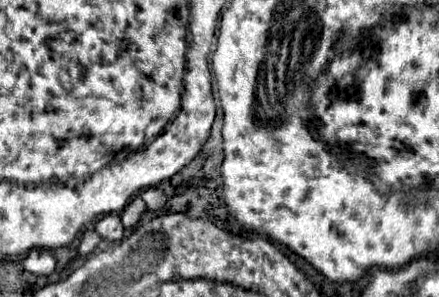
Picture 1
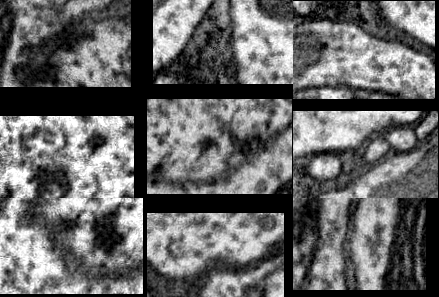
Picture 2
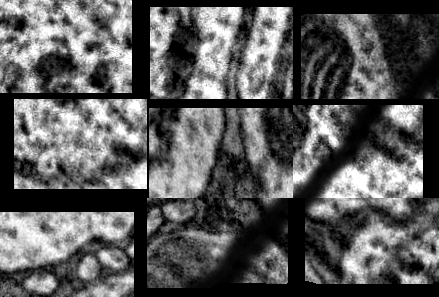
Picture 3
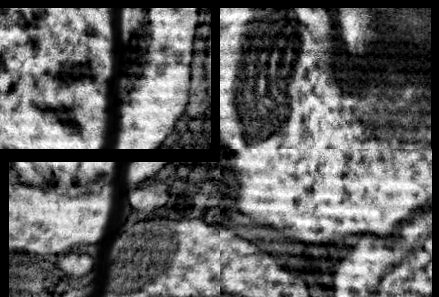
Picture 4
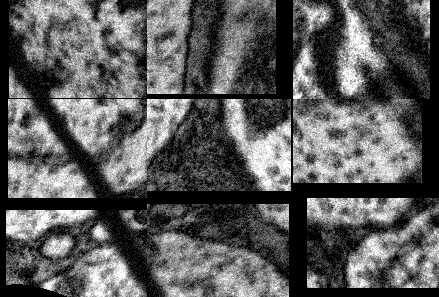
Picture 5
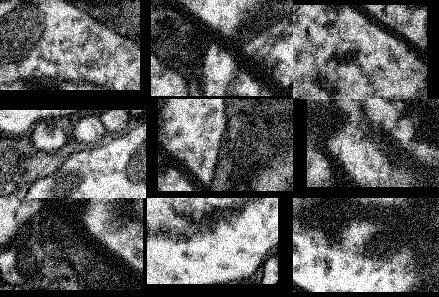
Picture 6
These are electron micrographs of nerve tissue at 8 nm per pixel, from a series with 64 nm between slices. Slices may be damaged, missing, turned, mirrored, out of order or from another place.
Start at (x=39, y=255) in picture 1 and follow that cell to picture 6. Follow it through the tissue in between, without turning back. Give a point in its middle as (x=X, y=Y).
(x=47, y=136)

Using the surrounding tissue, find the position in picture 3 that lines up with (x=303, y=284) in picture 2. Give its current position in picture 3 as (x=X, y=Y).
(x=179, y=112)

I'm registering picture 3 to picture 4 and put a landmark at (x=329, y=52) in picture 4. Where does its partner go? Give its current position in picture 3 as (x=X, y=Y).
(x=375, y=82)

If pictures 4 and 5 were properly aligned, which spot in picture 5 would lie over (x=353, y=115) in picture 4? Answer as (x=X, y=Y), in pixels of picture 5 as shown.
(x=344, y=104)

